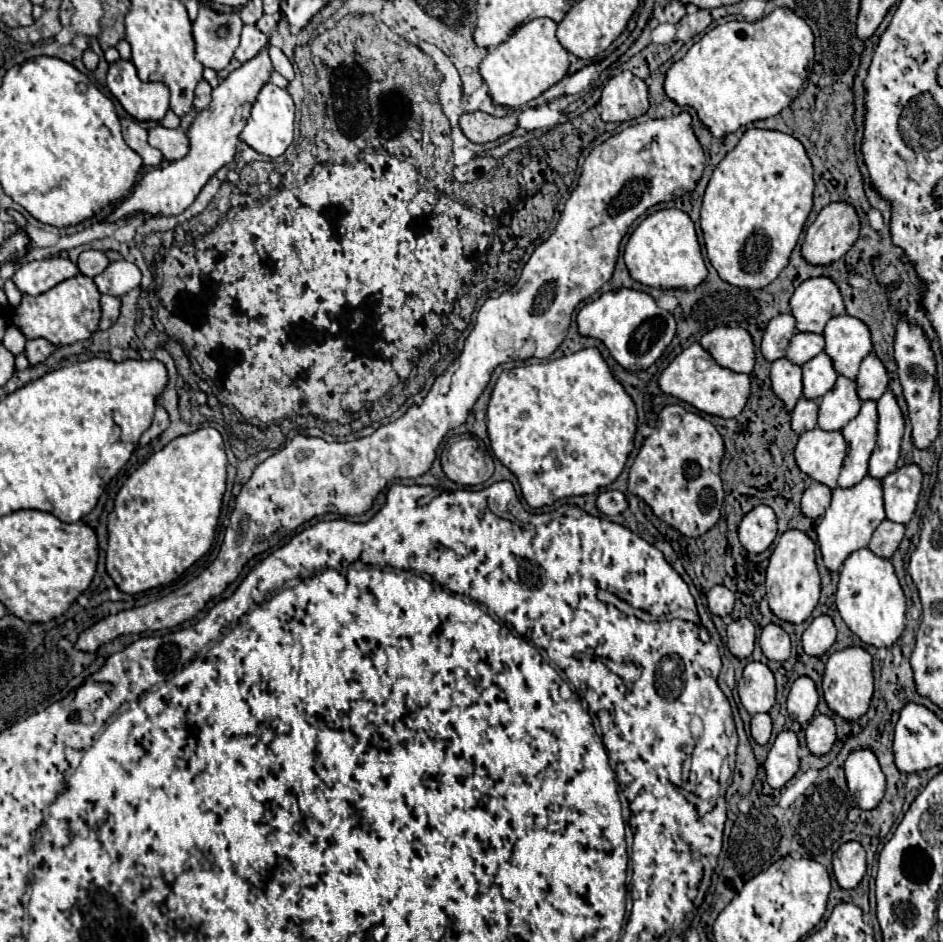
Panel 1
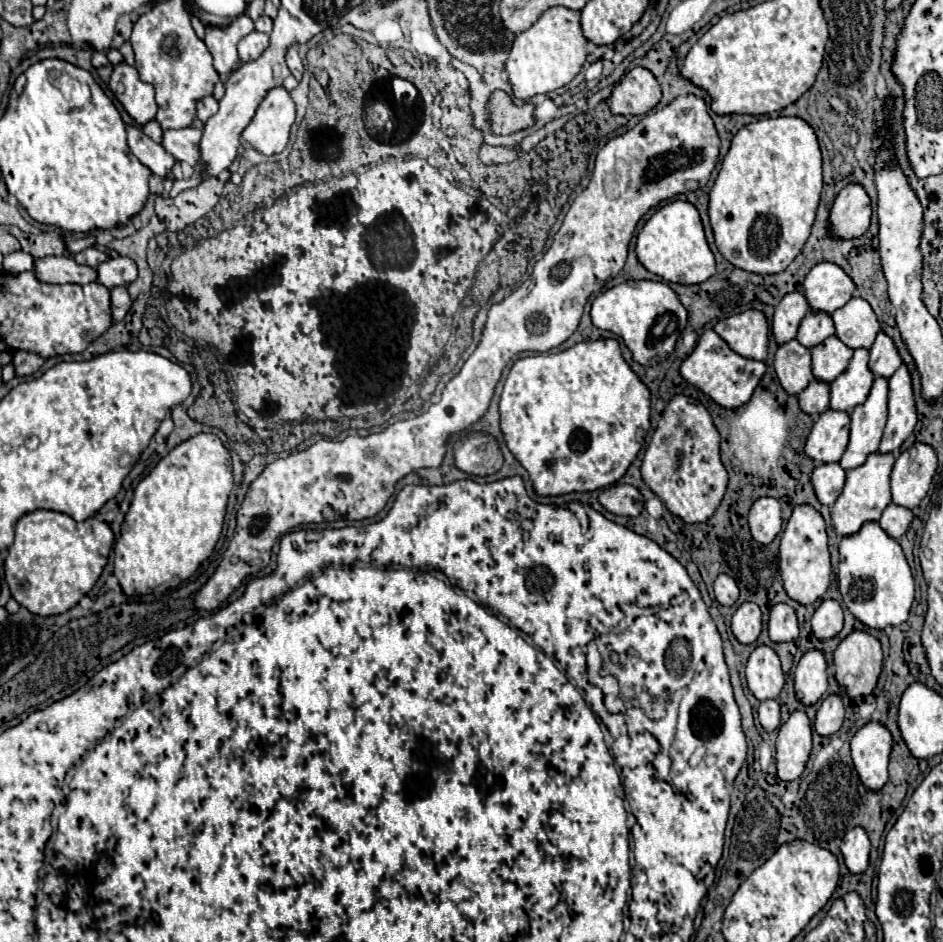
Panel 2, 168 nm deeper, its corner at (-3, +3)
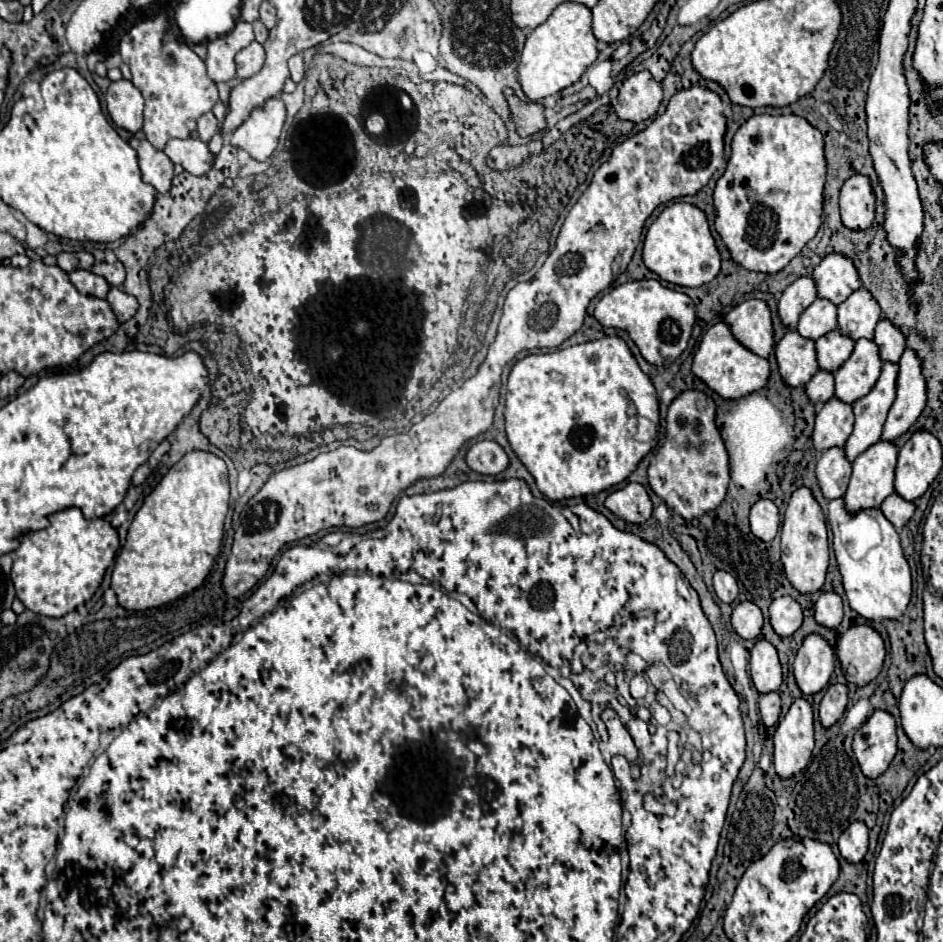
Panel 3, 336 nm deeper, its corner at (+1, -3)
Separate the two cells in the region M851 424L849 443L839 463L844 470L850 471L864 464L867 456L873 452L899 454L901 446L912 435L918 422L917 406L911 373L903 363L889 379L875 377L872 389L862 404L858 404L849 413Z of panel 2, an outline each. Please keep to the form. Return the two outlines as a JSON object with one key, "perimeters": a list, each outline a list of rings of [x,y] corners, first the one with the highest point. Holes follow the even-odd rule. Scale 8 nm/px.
{"perimeters":[[[[903,363],[888,379],[889,401],[887,422],[878,452],[899,454],[901,446],[912,435],[918,422],[911,373]]],[[[882,376],[875,377],[865,402],[855,406],[849,413],[849,443],[839,460],[844,470],[850,471],[864,464],[867,456],[879,449],[887,422],[888,394],[888,379]]]]}

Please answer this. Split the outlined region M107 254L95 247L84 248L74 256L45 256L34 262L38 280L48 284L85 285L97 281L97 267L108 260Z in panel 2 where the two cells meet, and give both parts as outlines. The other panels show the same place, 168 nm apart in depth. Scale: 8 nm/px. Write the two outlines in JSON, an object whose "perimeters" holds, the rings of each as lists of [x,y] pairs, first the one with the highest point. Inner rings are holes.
{"perimeters":[[[[95,247],[84,248],[84,250],[74,254],[72,257],[77,264],[90,266],[94,269],[97,269],[99,264],[102,264],[102,262],[105,262],[109,258],[105,252],[102,252]]],[[[70,254],[37,258],[33,269],[38,280],[48,284],[85,285],[97,281],[98,277],[97,269],[77,264]]]]}

